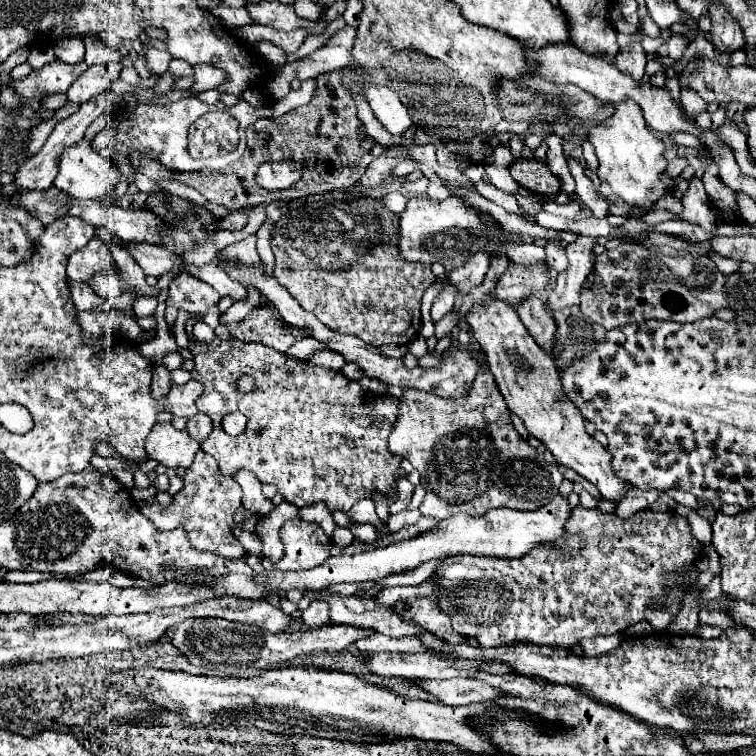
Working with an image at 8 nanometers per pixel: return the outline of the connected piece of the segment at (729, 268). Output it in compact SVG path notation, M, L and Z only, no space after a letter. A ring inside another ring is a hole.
M712 253L712 261L716 263L716 267L718 267L724 275L730 275L730 273L734 273L734 271L738 269L738 261L732 261L732 259L722 257L722 255L718 255L718 253Z

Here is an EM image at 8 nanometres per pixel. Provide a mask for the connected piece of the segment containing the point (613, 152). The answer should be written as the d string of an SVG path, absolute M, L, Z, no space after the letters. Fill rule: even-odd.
M632 101L612 103L616 109L610 119L590 129L588 141L594 145L600 167L598 167L598 179L602 183L608 183L612 187L612 193L626 201L628 205L634 205L642 211L650 211L654 203L670 193L674 189L674 179L666 175L668 161L664 159L664 143L656 133L646 125L644 117L640 115L640 107Z

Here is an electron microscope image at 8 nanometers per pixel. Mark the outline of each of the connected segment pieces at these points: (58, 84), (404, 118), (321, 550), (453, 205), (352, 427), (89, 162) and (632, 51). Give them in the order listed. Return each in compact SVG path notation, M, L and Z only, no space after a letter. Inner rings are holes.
M54 61L44 65L38 71L32 71L28 77L22 81L8 81L8 87L14 89L20 97L32 99L32 97L42 97L42 95L54 95L54 93L66 93L70 85L88 69L84 61L76 65L68 65L62 61Z
M370 85L366 89L366 99L386 131L390 131L392 135L402 135L406 129L410 129L412 119L392 89Z
M299 518L289 520L281 528L280 537L286 549L284 557L276 563L276 569L280 571L312 569L330 557L330 537L316 523L306 522Z
M410 197L406 209L400 213L398 225L398 251L402 259L410 263L440 263L448 271L466 263L472 253L488 243L488 235L492 235L496 229L486 229L480 223L480 217L472 209L468 209L458 197L448 197L444 201Z
M190 337L190 353L194 359L192 377L204 385L204 393L196 401L196 407L218 427L200 447L218 461L222 475L230 477L238 469L248 469L262 483L276 485L278 493L296 507L326 503L328 511L348 513L352 505L360 499L372 499L374 493L382 493L388 503L396 501L396 471L402 457L390 453L388 435L396 423L400 399L384 395L374 397L356 381L346 379L340 369L334 371L308 361L292 359L262 343L220 337L214 337L210 343L200 343ZM242 375L254 377L256 389L252 393L238 391L236 383ZM232 411L240 411L248 417L246 431L238 437L224 433L220 427L222 417Z
M82 139L76 147L66 147L62 151L60 157L60 167L58 167L58 177L54 181L54 185L60 191L66 191L68 195L76 197L76 199L92 199L92 201L100 201L104 195L112 193L116 189L116 185L122 181L122 173L116 167L114 161L108 161L104 157L100 157L98 153L92 151L90 141Z
M632 43L626 47L620 47L616 53L614 65L626 73L632 75L632 79L644 79L646 77L646 53L642 49L642 43Z

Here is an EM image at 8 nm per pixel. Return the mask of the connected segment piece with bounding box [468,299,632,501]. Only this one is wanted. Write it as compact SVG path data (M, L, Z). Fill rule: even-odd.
M492 299L490 305L474 305L468 313L468 325L474 339L480 343L482 351L488 357L490 371L508 403L508 409L524 421L530 435L540 439L560 465L574 469L590 483L594 483L600 489L602 497L620 501L632 487L628 487L628 483L624 483L622 479L616 479L610 467L608 451L584 431L584 419L580 411L570 403L570 399L558 399L558 393L562 393L562 385L556 365L528 335L516 309L508 307L506 303L498 303L498 299Z

